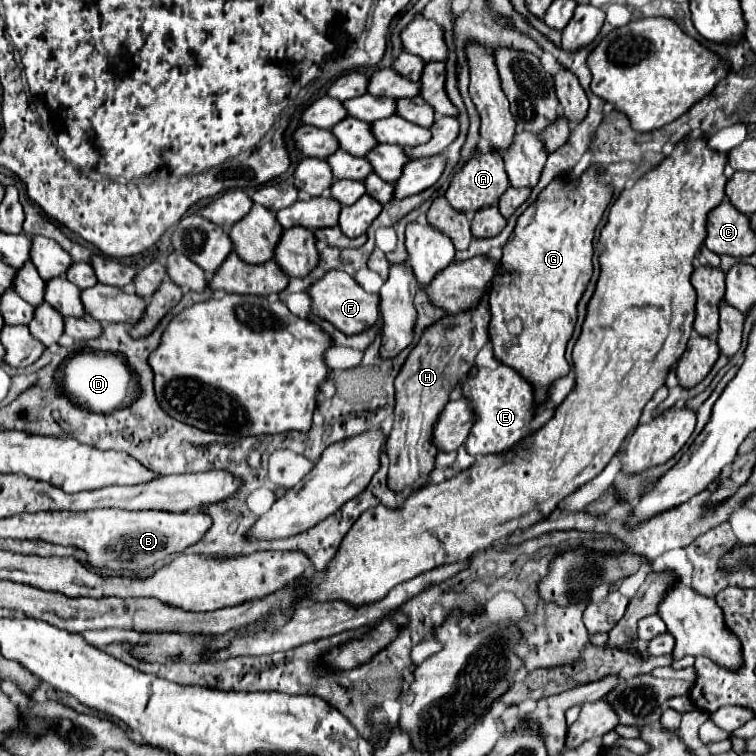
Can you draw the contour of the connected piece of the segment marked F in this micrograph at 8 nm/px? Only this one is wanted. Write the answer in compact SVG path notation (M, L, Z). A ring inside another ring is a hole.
M341 269L327 271L321 279L317 279L313 285L307 287L307 295L311 297L311 315L317 315L331 325L335 325L341 333L353 335L367 327L371 327L377 321L379 315L379 295L363 291L355 279Z

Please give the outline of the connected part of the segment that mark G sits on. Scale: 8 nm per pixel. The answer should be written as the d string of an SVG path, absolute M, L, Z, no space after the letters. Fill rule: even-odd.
M587 169L581 177L581 183L573 189L567 187L565 181L557 179L545 191L541 191L535 203L531 203L521 213L513 231L515 237L503 247L499 273L495 275L489 291L489 337L495 349L495 357L499 357L499 361L505 365L515 367L533 385L535 405L545 403L549 397L549 387L571 371L569 363L565 363L565 345L575 329L577 301L581 299L585 285L593 273L593 235L603 217L603 211L611 201L611 193L613 189L609 185L597 183L595 169ZM515 317L519 317L523 323L523 331L519 335L511 335L507 331L507 323L511 323Z

